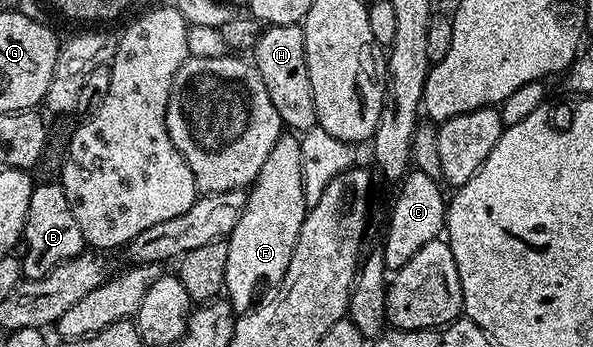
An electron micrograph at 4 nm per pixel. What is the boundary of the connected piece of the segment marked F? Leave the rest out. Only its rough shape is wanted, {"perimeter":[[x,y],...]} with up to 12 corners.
{"perimeter":[[284,133],[225,240],[224,295],[255,306],[288,273],[307,210]]}

